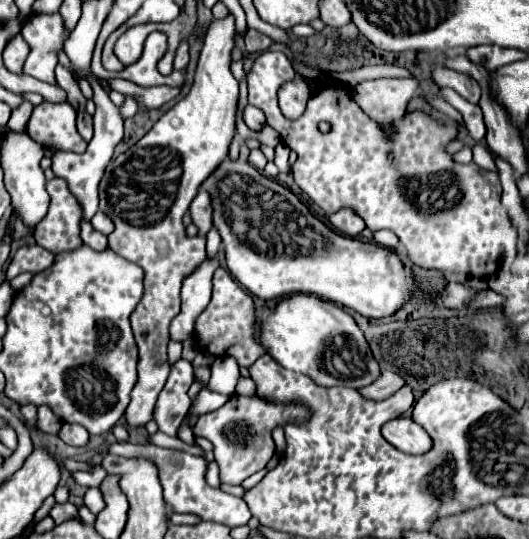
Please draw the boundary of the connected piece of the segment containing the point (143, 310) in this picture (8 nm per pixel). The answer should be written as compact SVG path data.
M233 16L213 20L205 36L191 92L169 108L135 146L117 156L107 166L99 184L99 210L115 222L109 248L121 258L139 264L145 272L143 298L131 314L131 328L139 348L139 378L125 412L129 426L147 424L153 418L157 396L171 370L167 364L167 330L179 312L181 282L205 260L205 240L199 240L199 236L189 238L181 218L195 198L199 184L227 158L229 142L235 136L239 82L229 70L233 46Z

